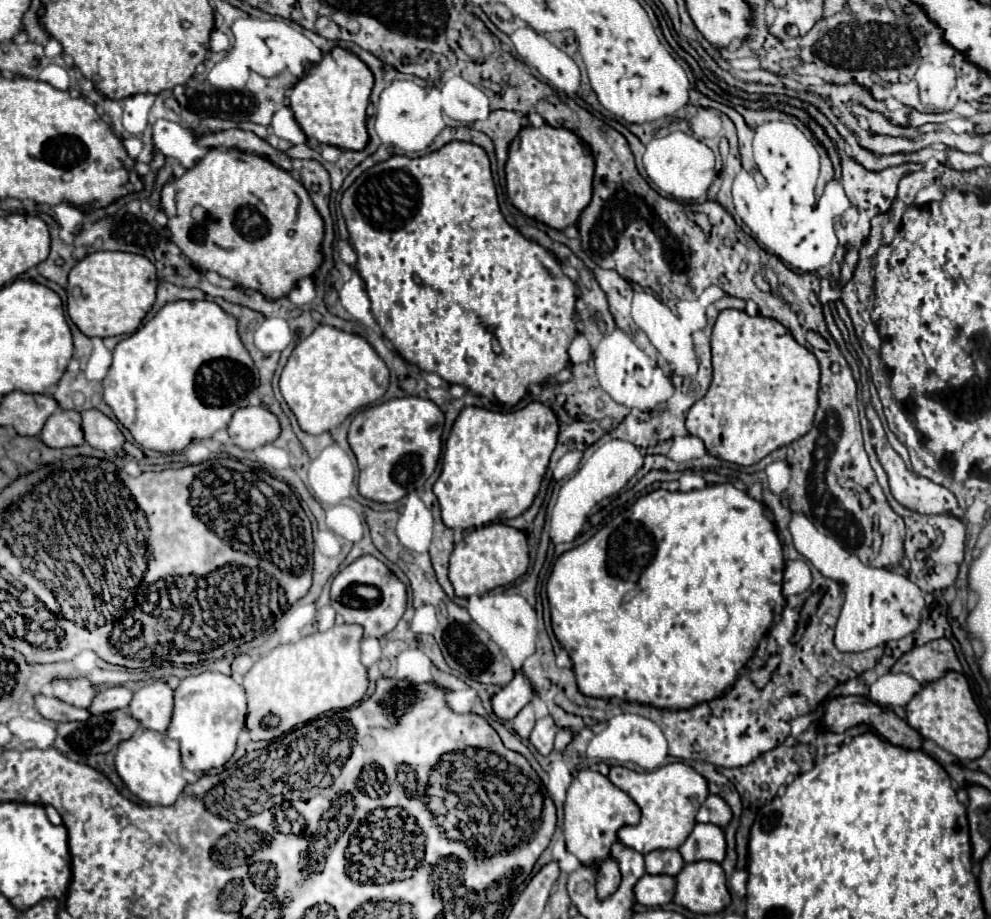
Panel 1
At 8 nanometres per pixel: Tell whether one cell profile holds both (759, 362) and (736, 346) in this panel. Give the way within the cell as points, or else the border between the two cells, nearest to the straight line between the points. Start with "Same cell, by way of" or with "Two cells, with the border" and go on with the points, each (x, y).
Same cell, by way of (737, 359)

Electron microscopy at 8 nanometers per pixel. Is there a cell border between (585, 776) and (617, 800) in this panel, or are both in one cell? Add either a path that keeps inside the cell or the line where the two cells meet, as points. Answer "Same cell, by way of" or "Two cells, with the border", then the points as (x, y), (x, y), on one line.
Same cell, by way of (597, 778), (607, 788)

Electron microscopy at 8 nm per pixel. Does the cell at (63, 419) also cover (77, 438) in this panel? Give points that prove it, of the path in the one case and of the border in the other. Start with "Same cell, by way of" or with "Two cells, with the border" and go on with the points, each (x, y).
Same cell, by way of (71, 427)

